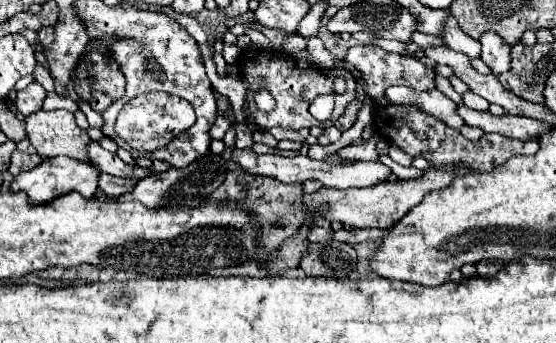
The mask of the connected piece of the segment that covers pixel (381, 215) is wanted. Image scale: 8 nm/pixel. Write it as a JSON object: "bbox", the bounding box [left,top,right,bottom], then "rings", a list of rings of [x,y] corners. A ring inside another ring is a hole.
{"bbox":[302,168,454,228],"rings":[[[430,168],[420,180],[404,180],[404,182],[382,182],[370,188],[348,188],[348,190],[336,190],[336,188],[320,188],[314,194],[304,194],[302,202],[308,210],[318,212],[320,206],[330,206],[326,214],[322,214],[330,222],[342,222],[344,226],[354,228],[390,228],[394,222],[398,222],[410,208],[414,208],[418,202],[422,202],[426,192],[440,190],[450,186],[454,178],[454,168]]]}

